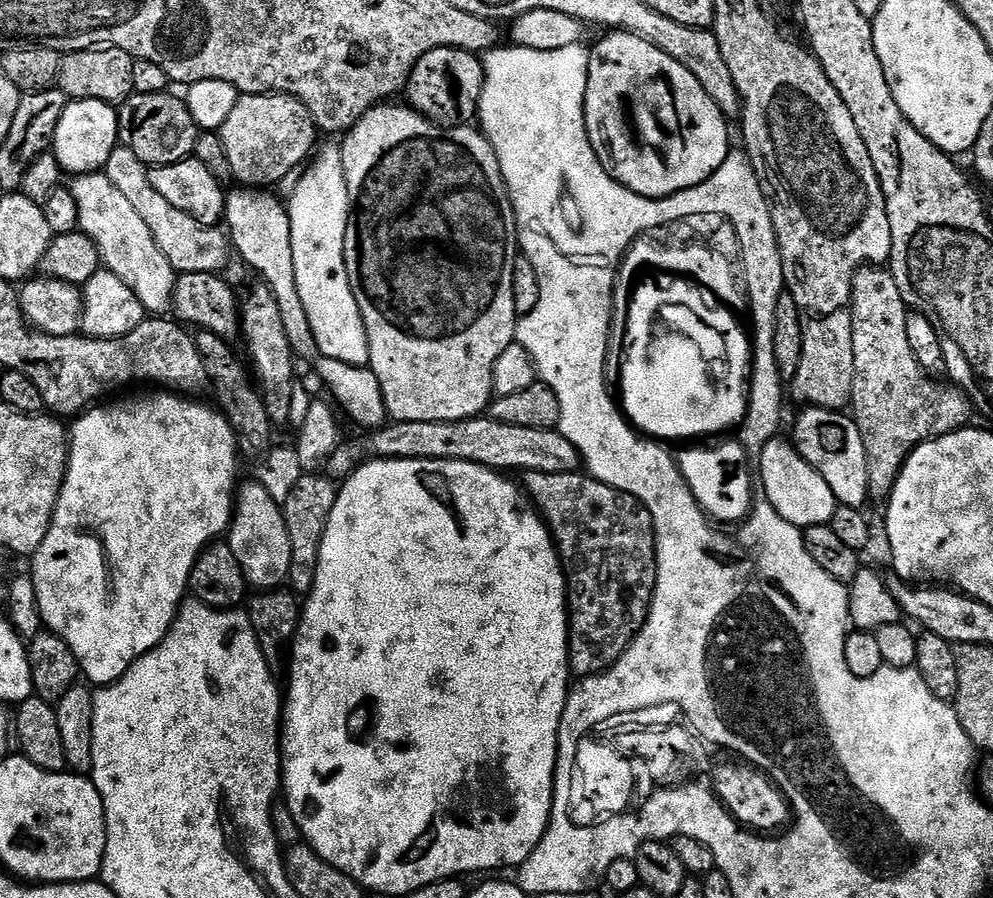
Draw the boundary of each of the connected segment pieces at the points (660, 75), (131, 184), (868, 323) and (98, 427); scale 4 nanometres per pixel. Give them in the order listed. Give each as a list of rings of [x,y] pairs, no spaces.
[[[612,30],[604,35],[608,36],[602,37],[596,45],[591,45],[588,54],[588,81],[584,99],[586,130],[596,151],[596,157],[602,162],[602,166],[614,170],[616,179],[623,182],[630,190],[634,190],[634,194],[642,194],[651,200],[662,200],[665,196],[672,196],[676,192],[693,188],[703,180],[708,180],[710,174],[714,174],[714,170],[718,170],[718,166],[722,166],[722,162],[728,157],[730,151],[730,145],[728,145],[729,121],[720,113],[718,106],[710,98],[710,94],[706,94],[702,82],[698,82],[698,78],[694,78],[694,74],[690,74],[690,70],[686,70],[686,66],[682,66],[682,62],[670,58],[670,54],[666,54],[642,36],[629,34],[623,30]]]
[[[123,146],[116,147],[110,154],[103,172],[141,215],[150,232],[154,234],[159,249],[166,254],[167,260],[177,273],[217,273],[224,270],[230,260],[229,237],[219,227],[204,225],[192,215],[170,205],[170,202],[151,186],[147,165],[140,161],[134,150]]]
[[[865,266],[856,271],[856,277],[852,279],[850,289],[850,311],[852,313],[852,329],[854,330],[854,382],[852,383],[852,403],[850,405],[850,415],[858,426],[858,434],[862,434],[862,446],[866,446],[866,478],[868,479],[868,499],[875,502],[886,502],[892,496],[894,486],[898,482],[898,474],[902,466],[908,461],[908,455],[911,454],[919,444],[925,444],[927,440],[933,440],[939,436],[945,436],[958,428],[969,427],[971,416],[974,416],[972,401],[960,391],[959,388],[948,382],[941,382],[933,378],[918,366],[914,358],[914,350],[910,350],[910,342],[906,342],[906,318],[909,314],[909,307],[905,304],[902,294],[898,294],[898,282],[894,282],[891,271],[884,266]]]
[[[152,390],[149,396],[136,396],[133,400],[120,400],[117,404],[100,402],[75,417],[70,428],[68,445],[68,469],[64,475],[64,485],[60,488],[56,509],[50,522],[50,530],[46,538],[42,538],[42,546],[31,557],[33,580],[37,610],[43,627],[54,633],[70,650],[74,650],[74,658],[80,664],[83,679],[92,686],[114,684],[130,670],[130,666],[138,658],[142,658],[154,646],[164,641],[164,635],[170,630],[180,605],[188,592],[188,579],[194,570],[194,562],[203,554],[209,544],[219,541],[232,526],[232,514],[236,506],[236,460],[238,449],[236,435],[225,418],[224,413],[211,403],[203,404],[203,399],[189,398],[171,390]]]

